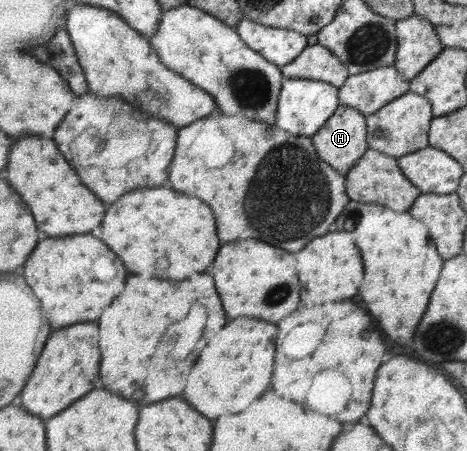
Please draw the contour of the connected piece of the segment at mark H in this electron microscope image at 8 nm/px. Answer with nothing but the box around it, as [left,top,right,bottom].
[313,104,366,177]

